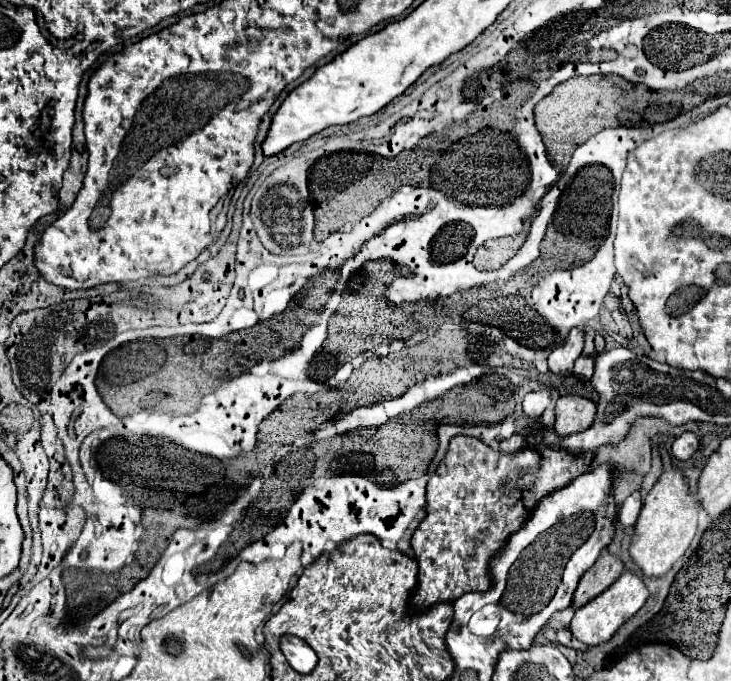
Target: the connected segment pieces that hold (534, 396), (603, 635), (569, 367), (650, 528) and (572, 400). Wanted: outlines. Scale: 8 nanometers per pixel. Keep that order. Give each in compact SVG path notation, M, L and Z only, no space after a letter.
M533 391L533 393L527 393L525 399L523 399L523 411L529 417L541 417L543 411L547 409L549 401L551 401L549 391Z
M623 571L621 577L607 591L603 591L597 599L593 599L591 603L587 603L575 611L575 617L573 617L569 629L577 641L581 641L585 645L601 645L601 643L609 641L613 637L613 633L645 605L647 597L649 597L649 593L647 593L645 583L635 573Z
M571 329L565 345L555 347L549 355L549 369L559 375L569 375L573 371L575 359L581 355L585 345L585 335L581 329Z
M659 447L658 450L663 457L665 469L661 479L655 483L655 487L643 501L643 509L633 527L633 537L629 545L629 555L645 577L663 577L675 565L675 561L687 551L691 539L695 537L699 513L695 497L687 491L685 477L671 469L671 457L665 448Z
M565 395L555 403L555 431L559 435L571 435L587 429L595 419L595 403L585 397Z

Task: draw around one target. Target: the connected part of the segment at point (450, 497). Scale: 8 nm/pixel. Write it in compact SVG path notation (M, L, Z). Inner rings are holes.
M457 435L449 443L449 451L445 459L439 463L437 473L427 483L427 517L415 529L411 545L415 549L415 557L419 563L419 583L417 591L411 599L411 605L417 609L425 609L439 601L453 603L457 597L465 595L467 591L485 591L491 585L487 565L497 549L503 545L505 537L509 537L517 527L523 525L531 509L537 501L551 491L565 487L569 481L585 473L587 465L591 463L593 453L573 455L563 449L549 449L549 447L527 447L515 455L505 455L493 451L485 443L473 437Z

